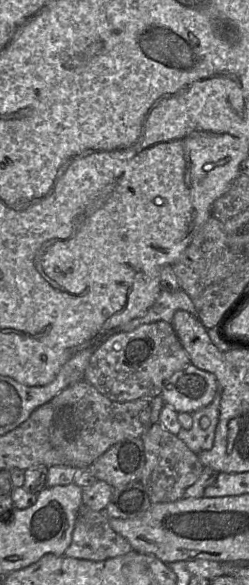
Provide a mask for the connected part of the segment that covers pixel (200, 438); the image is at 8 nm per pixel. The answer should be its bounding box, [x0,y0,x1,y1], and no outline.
[176,386,221,454]

